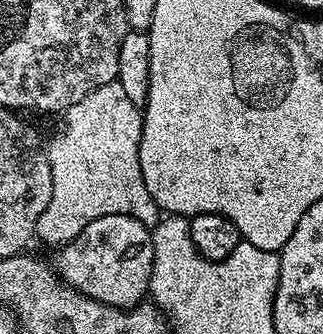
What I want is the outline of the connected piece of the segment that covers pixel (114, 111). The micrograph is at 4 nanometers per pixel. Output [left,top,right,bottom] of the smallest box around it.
[36,79,163,246]

